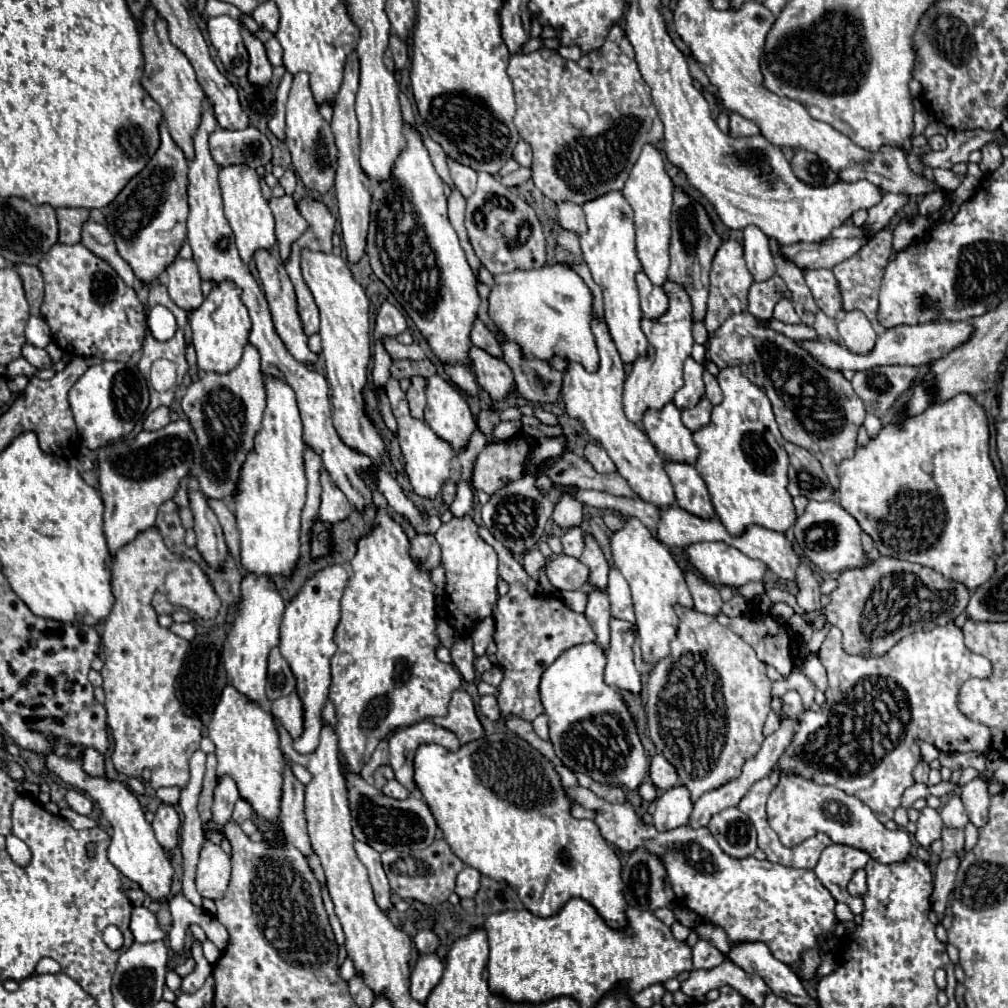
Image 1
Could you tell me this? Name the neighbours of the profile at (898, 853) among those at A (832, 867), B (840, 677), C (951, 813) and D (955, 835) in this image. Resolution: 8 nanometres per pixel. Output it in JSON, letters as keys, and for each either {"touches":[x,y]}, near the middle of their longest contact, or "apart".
{"A":{"touches":[853,848]},"B":{"touches":[818,832]},"C":"apart","D":"apart"}

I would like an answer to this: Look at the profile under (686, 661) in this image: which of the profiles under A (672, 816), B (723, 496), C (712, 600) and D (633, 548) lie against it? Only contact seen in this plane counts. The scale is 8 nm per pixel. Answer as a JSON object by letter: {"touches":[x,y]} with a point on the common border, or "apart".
{"A":{"touches":[687,790]},"B":"apart","C":{"touches":[704,612]},"D":{"touches":[676,630]}}

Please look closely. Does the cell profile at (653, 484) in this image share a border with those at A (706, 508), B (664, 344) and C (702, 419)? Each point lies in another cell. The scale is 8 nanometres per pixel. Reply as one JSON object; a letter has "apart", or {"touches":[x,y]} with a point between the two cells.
{"A":{"touches":[671,482]},"B":{"touches":[623,405]},"C":"apart"}

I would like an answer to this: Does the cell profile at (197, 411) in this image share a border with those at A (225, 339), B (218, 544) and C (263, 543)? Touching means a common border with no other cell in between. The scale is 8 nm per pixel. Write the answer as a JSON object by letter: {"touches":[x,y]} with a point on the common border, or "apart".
{"A":{"touches":[231,369]},"B":{"touches":[203,494]},"C":{"touches":[253,440]}}

